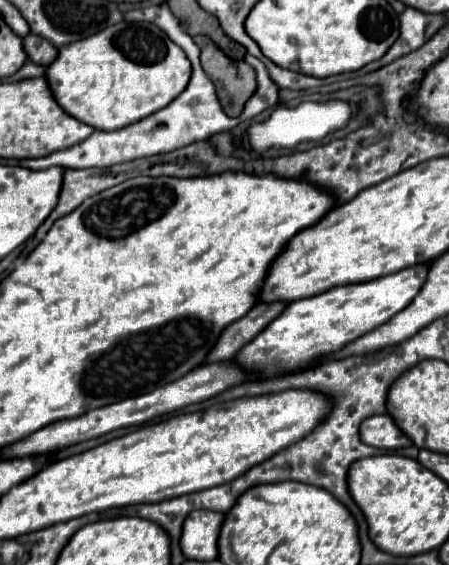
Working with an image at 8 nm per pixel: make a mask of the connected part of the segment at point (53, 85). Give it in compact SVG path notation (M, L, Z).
M121 21L87 39L61 47L57 59L45 69L45 79L55 101L75 119L101 131L113 131L131 125L167 107L187 87L189 77L191 63L181 51L181 47L177 47L165 33L159 33L159 29L153 23L127 23L127 21Z

